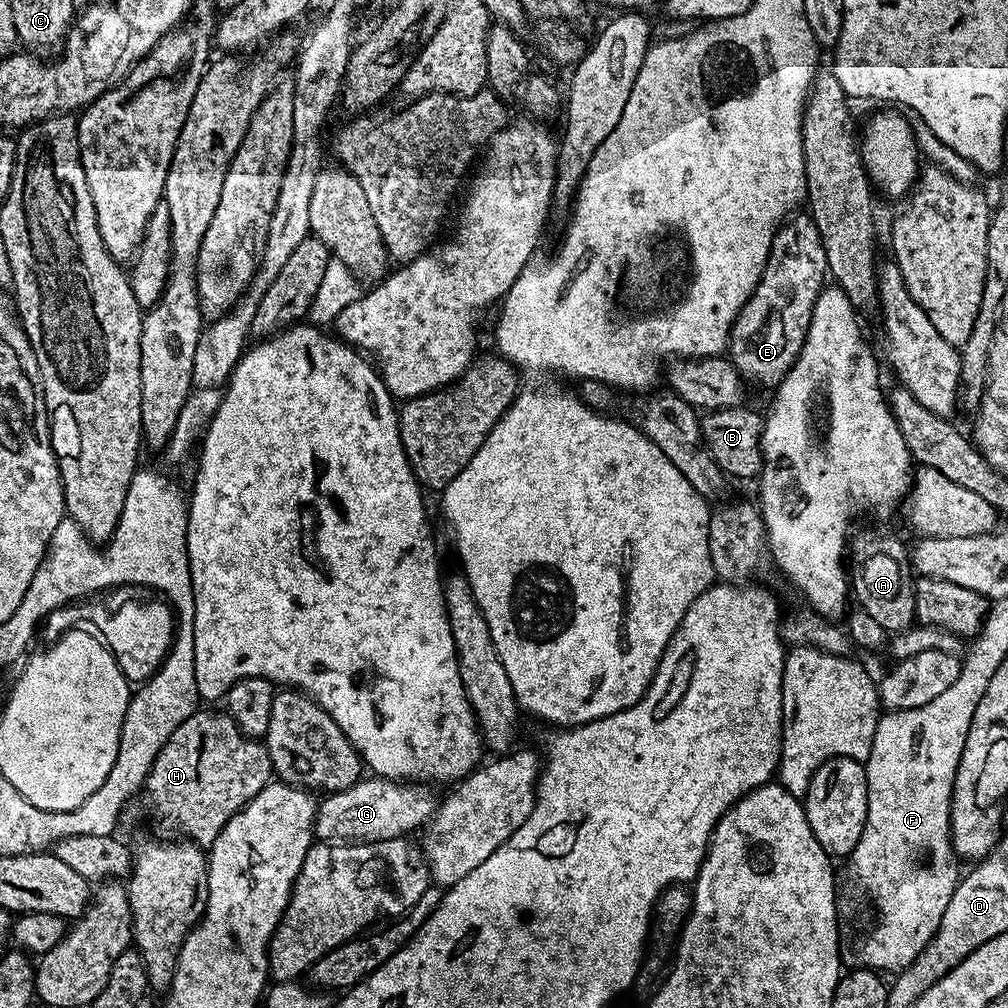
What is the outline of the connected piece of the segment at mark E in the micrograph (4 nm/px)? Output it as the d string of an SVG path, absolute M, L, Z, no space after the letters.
M810 218L796 220L793 224L785 223L772 239L768 261L762 270L760 281L756 284L756 289L742 306L736 321L732 324L732 329L728 332L727 355L745 381L757 380L760 384L775 386L787 374L790 366L796 361L796 356L802 350L804 339L808 336L812 311L816 305L816 299L820 297L825 287L824 276L826 280L828 275L826 250L820 241L818 226L814 226Z

